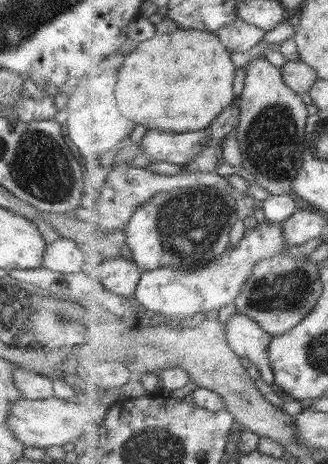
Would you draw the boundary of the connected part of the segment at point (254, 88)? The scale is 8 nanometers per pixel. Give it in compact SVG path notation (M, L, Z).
M257 56L246 64L247 80L240 97L240 125L235 135L243 152L243 168L256 176L255 182L273 195L291 194L292 184L303 168L303 154L306 148L306 126L310 112L301 96L291 90L281 76L281 68L273 66L265 56Z

